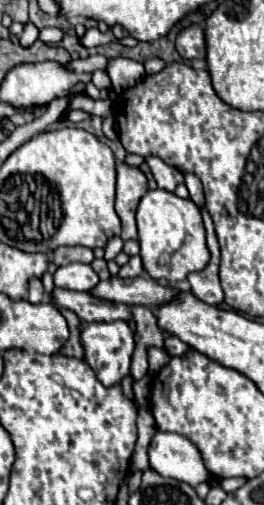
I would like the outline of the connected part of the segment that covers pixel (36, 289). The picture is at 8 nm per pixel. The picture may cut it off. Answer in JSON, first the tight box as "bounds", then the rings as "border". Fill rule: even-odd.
{"bounds":[27,280,43,304],"border":[[[33,280],[29,284],[29,296],[27,296],[27,300],[31,304],[41,304],[43,302],[43,284],[39,280]]]}

